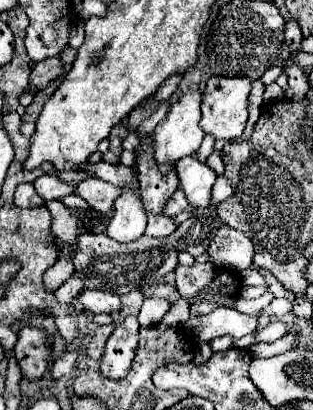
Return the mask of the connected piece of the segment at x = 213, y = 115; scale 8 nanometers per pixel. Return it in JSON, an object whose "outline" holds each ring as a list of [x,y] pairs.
{"outline":[[[211,77],[207,81],[207,89],[203,93],[203,117],[199,127],[213,135],[215,139],[237,139],[241,137],[247,123],[247,97],[251,91],[251,79],[247,77]]]}

